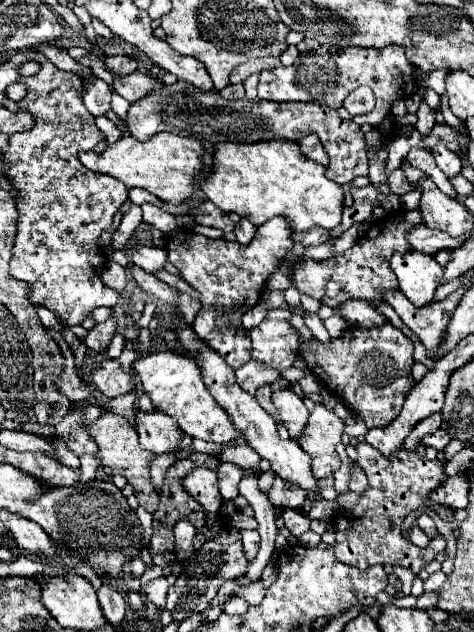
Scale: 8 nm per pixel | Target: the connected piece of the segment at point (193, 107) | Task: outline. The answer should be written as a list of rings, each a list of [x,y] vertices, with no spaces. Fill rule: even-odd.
[[[188,81],[162,85],[162,89],[132,103],[126,113],[126,127],[138,141],[146,141],[160,131],[170,131],[180,137],[194,137],[204,145],[220,141],[262,141],[262,139],[290,139],[300,141],[306,133],[316,133],[324,145],[330,163],[326,177],[334,183],[350,183],[360,175],[368,175],[366,141],[360,125],[346,121],[336,109],[320,103],[276,103],[276,101],[226,101],[216,91],[202,91]]]

